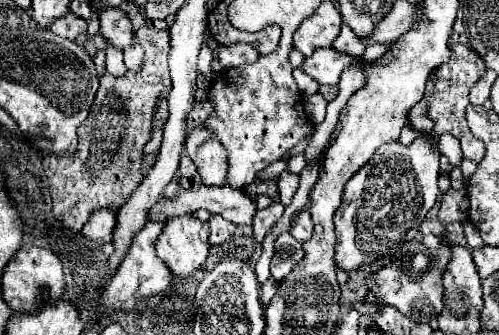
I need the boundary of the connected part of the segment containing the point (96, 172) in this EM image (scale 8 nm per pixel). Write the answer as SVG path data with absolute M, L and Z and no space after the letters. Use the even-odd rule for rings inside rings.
M141 27L137 29L137 39L145 49L141 71L127 71L123 77L115 77L111 73L103 73L99 77L99 91L95 95L89 117L77 129L79 145L75 155L41 155L43 169L49 179L49 191L53 197L53 213L57 217L65 215L67 205L79 205L89 215L97 207L119 209L137 187L137 183L143 179L143 147L151 139L157 103L169 95L171 87L167 69L169 29L157 31Z

